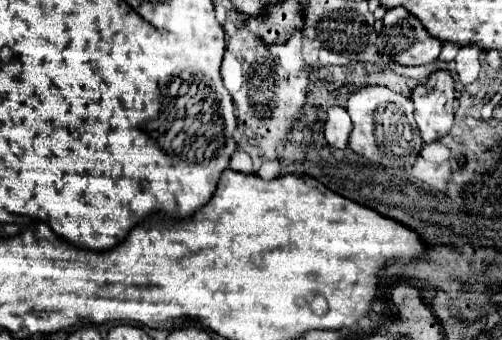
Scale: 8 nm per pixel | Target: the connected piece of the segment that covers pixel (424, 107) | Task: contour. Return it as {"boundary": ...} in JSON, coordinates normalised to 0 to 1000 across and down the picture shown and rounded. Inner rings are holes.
{"boundary":[[[867,209],[855,232],[823,262],[827,356],[847,421],[871,415],[894,391],[906,332],[902,226],[890,209]]]}

